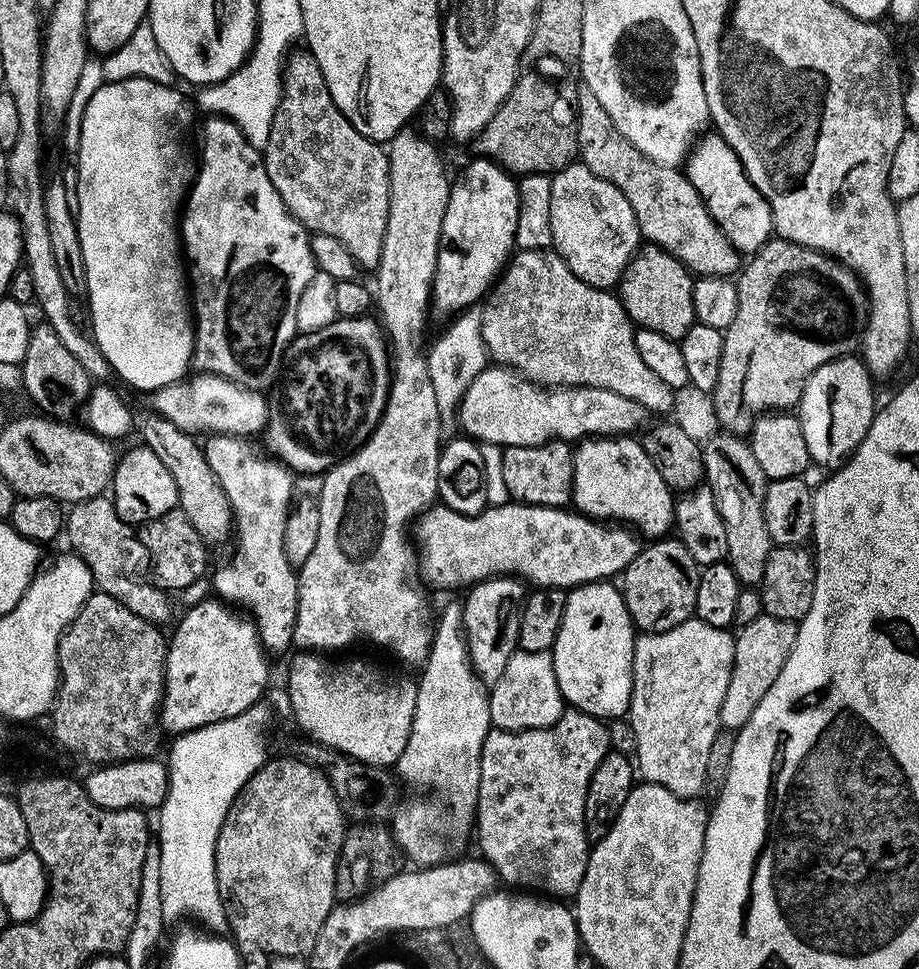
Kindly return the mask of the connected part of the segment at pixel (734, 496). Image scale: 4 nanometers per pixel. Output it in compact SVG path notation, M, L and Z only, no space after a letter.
M718 432L709 439L703 449L705 479L712 489L716 508L725 527L727 563L734 570L741 585L759 585L764 576L766 558L774 546L769 531L766 530L764 514L767 476L763 474L757 458L754 457L751 445L741 437Z

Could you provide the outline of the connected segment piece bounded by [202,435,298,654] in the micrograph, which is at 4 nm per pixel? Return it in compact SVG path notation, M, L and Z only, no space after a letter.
M209 435L205 440L206 442L203 441L202 444L205 460L232 506L234 539L236 538L236 557L232 560L236 577L233 578L232 584L240 588L236 598L240 603L249 606L252 612L250 619L256 626L256 633L265 653L284 652L292 644L298 614L296 597L298 574L284 553L284 532L290 515L290 501L293 499L293 473L275 458L267 460L264 456L256 456L255 450L248 445L247 439L228 435Z

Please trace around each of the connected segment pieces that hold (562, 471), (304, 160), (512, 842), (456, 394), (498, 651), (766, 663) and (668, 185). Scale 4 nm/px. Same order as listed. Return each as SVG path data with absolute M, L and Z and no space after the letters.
M548 440L545 444L534 446L508 446L503 449L503 453L502 482L506 482L506 490L513 501L522 504L537 504L543 508L562 508L572 504L574 448L571 443L562 440Z
M294 52L287 57L282 69L280 104L270 126L270 138L262 149L266 174L270 174L270 182L274 182L274 190L278 190L288 213L309 233L321 232L330 234L330 238L338 238L361 269L375 270L380 267L388 221L387 151L377 141L358 134L346 114L338 110L334 98L328 93L326 78L322 78L322 70L311 52Z
M572 706L565 710L561 715L551 724L548 728L524 728L521 732L510 732L506 728L497 728L495 726L489 728L486 734L486 742L482 742L482 762L480 763L480 781L478 782L478 802L476 803L476 819L474 821L474 836L475 839L480 839L480 852L479 855L483 859L487 860L490 867L492 867L493 872L496 873L497 877L501 881L505 880L505 885L508 886L520 886L516 884L525 884L525 889L535 890L540 894L547 894L552 898L564 898L560 896L568 896L568 898L575 897L576 891L580 888L580 883L582 878L586 874L586 866L588 865L588 853L590 851L590 841L588 839L588 833L584 826L584 811L586 810L586 790L590 786L590 778L594 774L594 770L598 770L598 762L602 760L605 754L610 751L609 741L608 741L608 725L599 716L592 716L588 712L581 712L579 708Z
M465 310L455 317L456 320L436 340L436 345L431 345L427 353L428 377L434 386L434 398L438 404L441 421L457 415L460 400L464 391L474 382L474 378L486 366L486 353L484 343L480 337L481 313L476 310Z
M494 576L490 580L482 580L478 584L471 585L466 592L468 597L462 600L464 645L468 648L468 661L472 664L472 671L475 672L477 679L485 686L494 685L498 682L498 678L502 678L502 670L506 670L506 662L513 652L517 651L520 639L520 610L526 595L523 586L525 587L519 579L511 576Z
M762 615L754 618L754 622L743 625L735 633L734 666L730 674L730 686L726 686L726 698L722 698L720 722L725 729L739 730L754 714L758 702L766 698L766 690L774 686L778 674L782 674L782 666L786 666L786 658L790 658L790 650L794 650L794 638L797 625L791 620Z
M581 91L576 97L576 125L579 159L595 176L618 186L618 190L626 194L626 202L630 202L630 210L634 210L641 237L647 243L665 248L697 277L728 278L731 277L732 271L735 273L741 267L741 253L726 238L720 225L709 214L703 198L689 182L687 175L667 164L655 164L649 156L639 152L612 125L606 110L602 110L598 98L594 98L590 91Z

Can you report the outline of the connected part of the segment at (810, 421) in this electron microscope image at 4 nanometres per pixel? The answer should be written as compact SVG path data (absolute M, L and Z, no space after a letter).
M855 355L832 360L826 366L814 370L806 382L798 405L798 419L802 426L802 438L806 438L806 450L813 465L821 464L827 470L835 470L855 452L866 438L872 419L876 417L878 403L872 389L874 378L868 372L863 359Z

